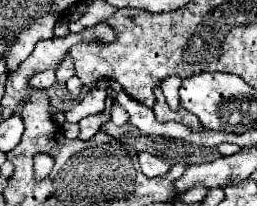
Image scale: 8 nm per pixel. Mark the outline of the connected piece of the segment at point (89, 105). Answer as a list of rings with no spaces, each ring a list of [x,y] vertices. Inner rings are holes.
[[[91,88],[87,94],[81,96],[81,100],[73,106],[73,110],[64,112],[65,120],[69,123],[78,123],[81,118],[85,118],[89,114],[97,114],[97,112],[105,110],[105,106],[107,106],[105,90]]]

